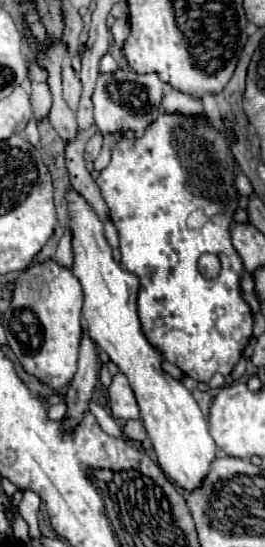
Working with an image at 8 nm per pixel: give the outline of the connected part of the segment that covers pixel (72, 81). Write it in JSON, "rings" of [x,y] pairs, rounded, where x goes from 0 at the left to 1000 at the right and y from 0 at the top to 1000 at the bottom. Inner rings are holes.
{"rings":[[[264,117],[234,121],[234,157],[242,157],[242,183],[249,183],[249,190],[272,201],[287,201],[302,172],[309,172],[309,154],[302,154],[302,143],[264,124]]]}

